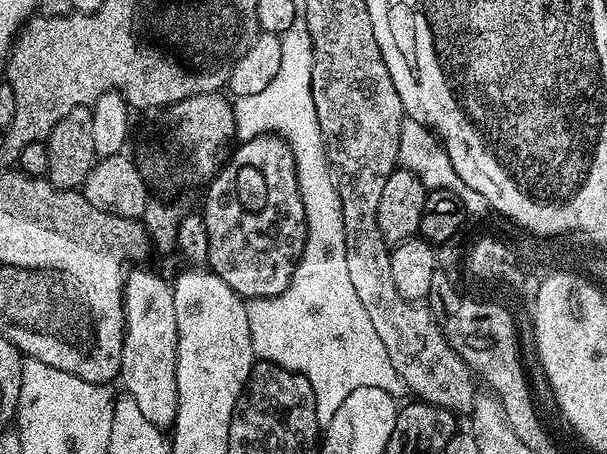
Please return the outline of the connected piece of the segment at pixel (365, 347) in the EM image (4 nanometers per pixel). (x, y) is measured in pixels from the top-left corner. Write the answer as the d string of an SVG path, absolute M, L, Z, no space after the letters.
M297 21L289 30L279 35L281 45L281 65L277 65L277 73L261 89L261 93L240 95L234 100L235 134L240 140L252 139L254 135L276 134L286 141L293 153L293 161L297 169L297 185L301 193L301 205L305 205L307 218L307 244L291 274L289 285L282 295L260 297L247 303L249 313L249 333L253 341L253 353L256 360L276 363L290 371L300 371L313 385L317 417L320 424L326 425L337 413L337 405L353 393L358 387L380 387L399 397L404 394L403 379L393 369L393 361L389 361L389 353L385 353L385 345L381 345L381 337L377 337L377 329L369 321L369 313L365 313L365 305L357 298L357 289L349 278L349 269L345 265L345 229L343 228L343 210L341 197L333 182L331 165L327 161L327 150L321 133L321 125L317 121L317 109L313 109L313 41L309 37L306 22Z

